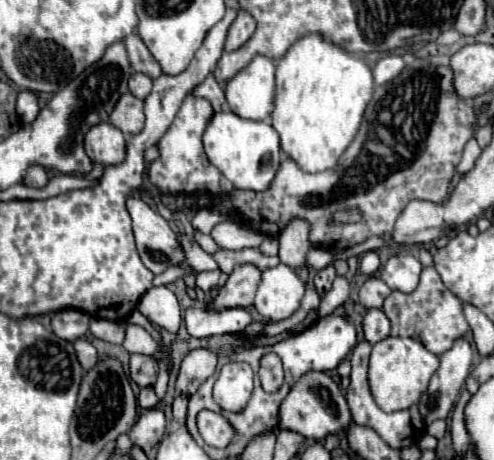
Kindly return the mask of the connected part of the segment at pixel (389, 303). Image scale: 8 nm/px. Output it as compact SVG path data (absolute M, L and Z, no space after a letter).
M426 267L420 277L420 285L414 293L400 293L392 291L390 297L384 301L384 313L392 323L392 335L412 337L422 341L422 345L434 353L442 355L454 343L454 339L464 337L468 333L468 323L462 311L462 303L458 297L442 283L438 271L434 267Z

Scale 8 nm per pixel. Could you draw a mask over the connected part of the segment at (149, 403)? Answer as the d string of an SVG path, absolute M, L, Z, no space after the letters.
M152 387L142 389L140 395L138 395L138 403L140 403L142 409L152 409L152 407L156 407L156 405L158 405L158 397L156 397L154 389L152 389Z

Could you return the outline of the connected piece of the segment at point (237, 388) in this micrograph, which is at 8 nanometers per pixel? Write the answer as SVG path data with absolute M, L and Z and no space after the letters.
M226 363L214 385L214 401L224 411L242 411L254 391L252 377L254 373L248 363Z

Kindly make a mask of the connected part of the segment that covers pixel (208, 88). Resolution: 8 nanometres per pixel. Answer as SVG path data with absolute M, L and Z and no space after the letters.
M212 73L204 79L204 83L202 83L202 85L198 85L198 87L194 89L194 95L198 95L198 97L204 97L204 99L212 101L214 111L220 111L220 109L222 109L222 105L224 105L224 91L222 91L222 87L218 85L218 81L214 79L214 75L212 75Z

